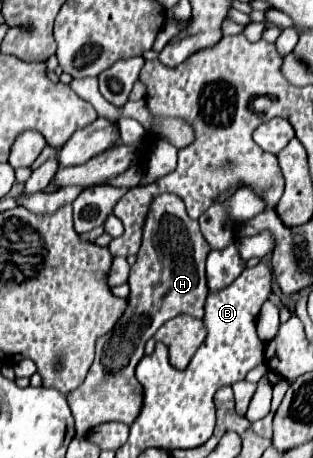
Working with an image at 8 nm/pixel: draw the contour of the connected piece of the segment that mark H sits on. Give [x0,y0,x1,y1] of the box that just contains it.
[66,193,210,435]

